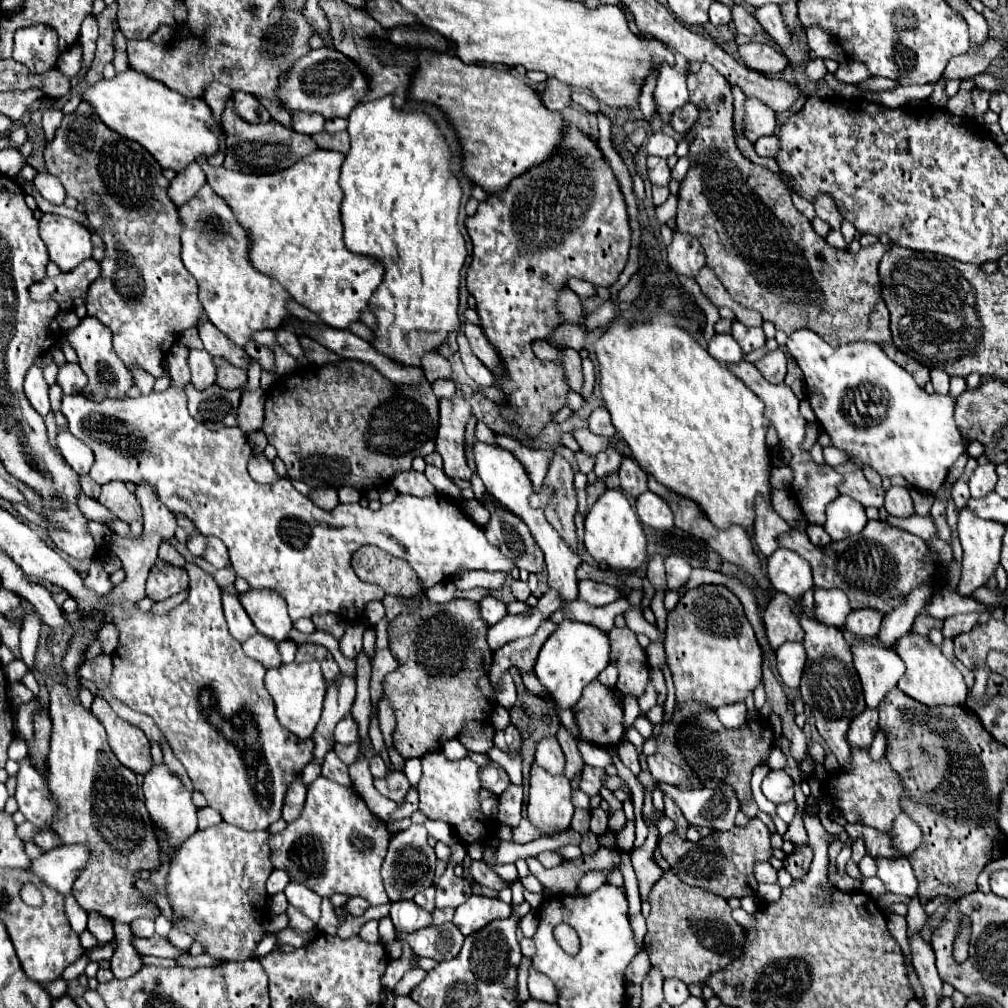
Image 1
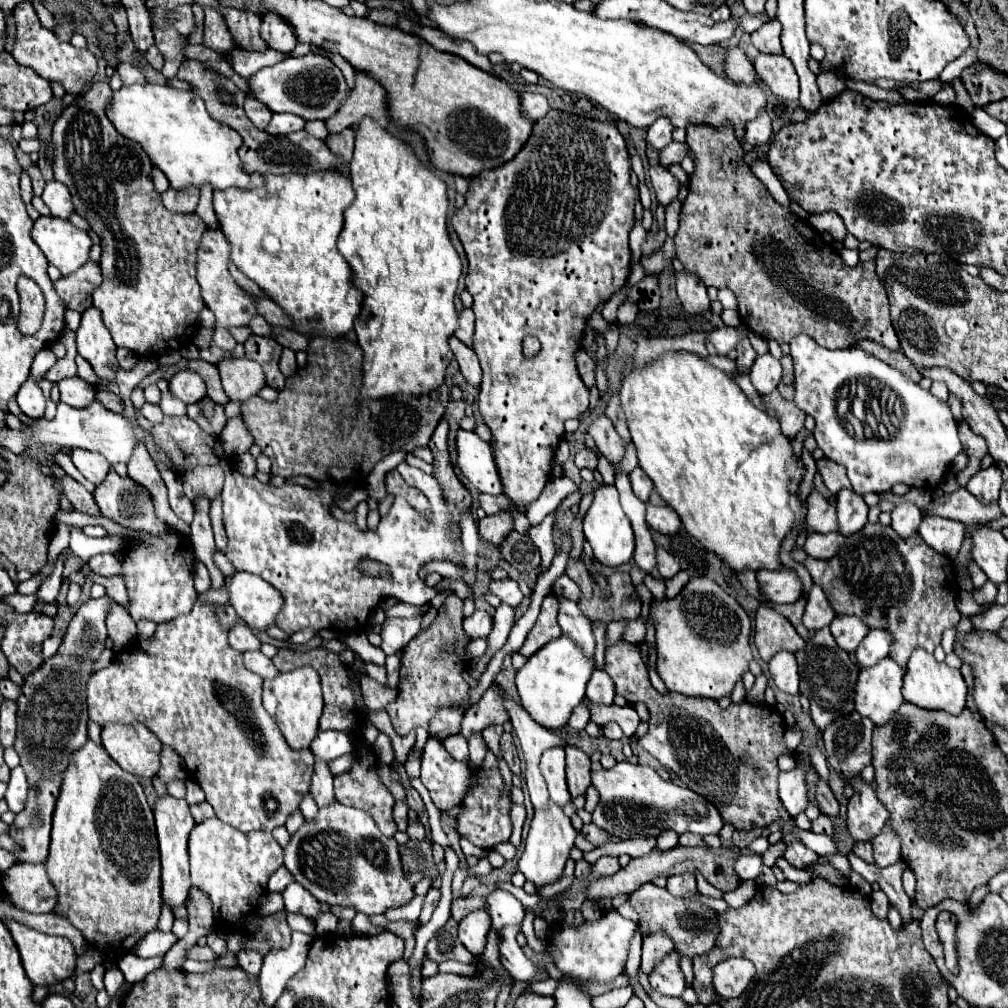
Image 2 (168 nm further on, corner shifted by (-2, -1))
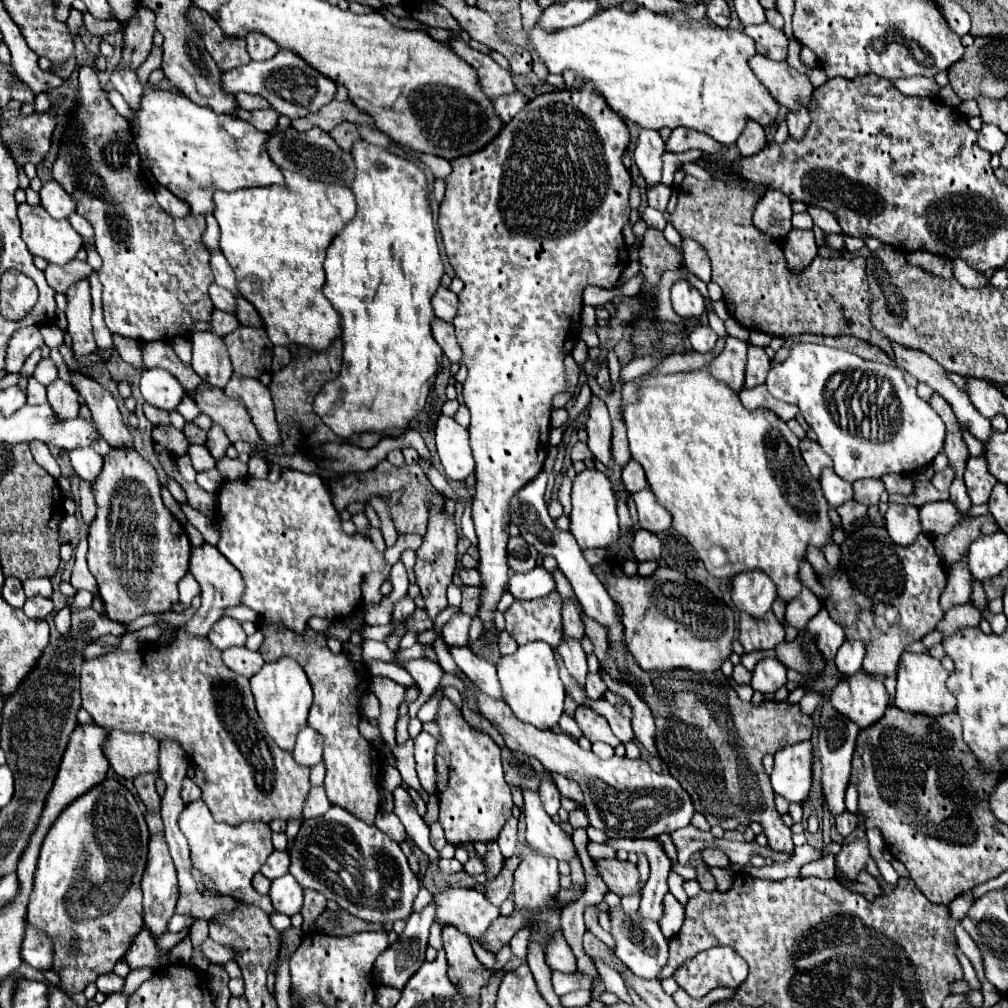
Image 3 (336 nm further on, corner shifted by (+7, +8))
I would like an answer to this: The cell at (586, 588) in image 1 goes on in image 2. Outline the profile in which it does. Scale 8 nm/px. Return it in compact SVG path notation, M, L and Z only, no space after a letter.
M567 574L559 576L553 588L559 588L559 592L563 592L563 596L571 596L571 600L577 600L581 596L581 588Z

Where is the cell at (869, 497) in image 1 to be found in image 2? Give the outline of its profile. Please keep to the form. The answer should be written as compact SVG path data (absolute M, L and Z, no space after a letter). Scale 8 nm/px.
M823 458L823 460L817 460L817 470L821 472L823 482L825 482L825 486L829 488L831 494L837 494L837 492L843 490L843 488L853 490L853 488L851 488L851 482L847 480L845 468L843 468L841 464L835 464L835 462L831 462L829 458Z

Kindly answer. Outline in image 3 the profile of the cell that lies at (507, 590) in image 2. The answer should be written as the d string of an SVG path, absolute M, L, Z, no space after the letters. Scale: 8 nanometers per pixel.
M460 569L460 573L458 573L458 577L460 577L460 581L464 583L464 585L474 585L474 587L480 587L480 575L478 575L478 571L476 569Z

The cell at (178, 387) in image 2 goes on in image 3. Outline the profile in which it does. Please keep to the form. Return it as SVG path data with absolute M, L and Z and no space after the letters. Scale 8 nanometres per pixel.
M158 369L142 371L140 391L146 403L164 411L172 411L184 397L182 385L168 371Z

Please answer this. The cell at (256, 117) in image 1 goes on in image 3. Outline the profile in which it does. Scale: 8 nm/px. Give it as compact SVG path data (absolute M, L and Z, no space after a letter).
M238 93L236 101L242 109L254 111L254 109L270 109L270 103L266 103L266 99L258 97L258 95L248 95L248 93Z

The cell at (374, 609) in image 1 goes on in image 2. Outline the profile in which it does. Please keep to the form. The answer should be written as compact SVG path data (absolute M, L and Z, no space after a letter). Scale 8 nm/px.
M395 604L395 606L391 606L385 614L387 614L387 618L391 618L391 616L415 616L415 614L425 614L427 612L427 608L429 608L429 604L425 604L425 606L411 606L411 604Z

